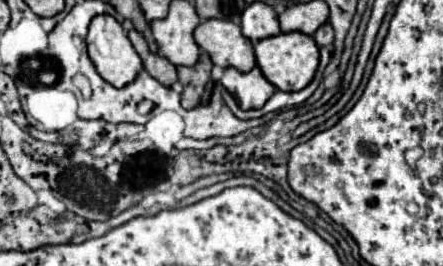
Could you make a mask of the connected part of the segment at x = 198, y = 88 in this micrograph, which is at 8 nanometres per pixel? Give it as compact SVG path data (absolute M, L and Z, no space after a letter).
M206 52L200 54L200 58L194 66L190 66L190 68L178 66L178 80L184 86L182 106L186 110L196 108L200 104L200 96L202 96L208 80L210 80L210 70L212 70L212 62L210 62Z

